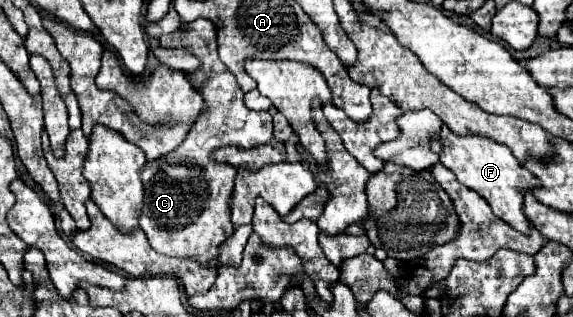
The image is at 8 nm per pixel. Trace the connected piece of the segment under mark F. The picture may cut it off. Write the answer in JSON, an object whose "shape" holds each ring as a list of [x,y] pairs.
{"shape":[[[446,125],[440,127],[438,141],[442,145],[442,151],[438,153],[440,163],[450,169],[462,185],[482,195],[496,217],[500,217],[520,233],[530,233],[528,219],[522,211],[522,195],[524,191],[532,191],[540,183],[528,169],[520,165],[520,161],[510,153],[510,149],[506,149],[506,145],[490,141],[488,137],[458,137]]]}

